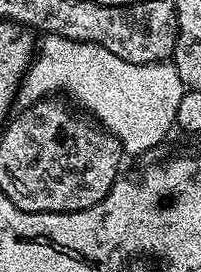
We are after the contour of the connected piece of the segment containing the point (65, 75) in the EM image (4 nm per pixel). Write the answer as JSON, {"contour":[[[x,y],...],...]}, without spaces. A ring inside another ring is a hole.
{"contour":[[[44,34],[19,85],[17,99],[20,104],[30,105],[63,93],[59,91],[67,91],[66,98],[76,99],[84,107],[82,110],[105,128],[126,154],[128,151],[139,155],[157,146],[170,133],[171,127],[173,131],[177,105],[181,105],[184,90],[174,62],[130,63],[96,43]]]}

